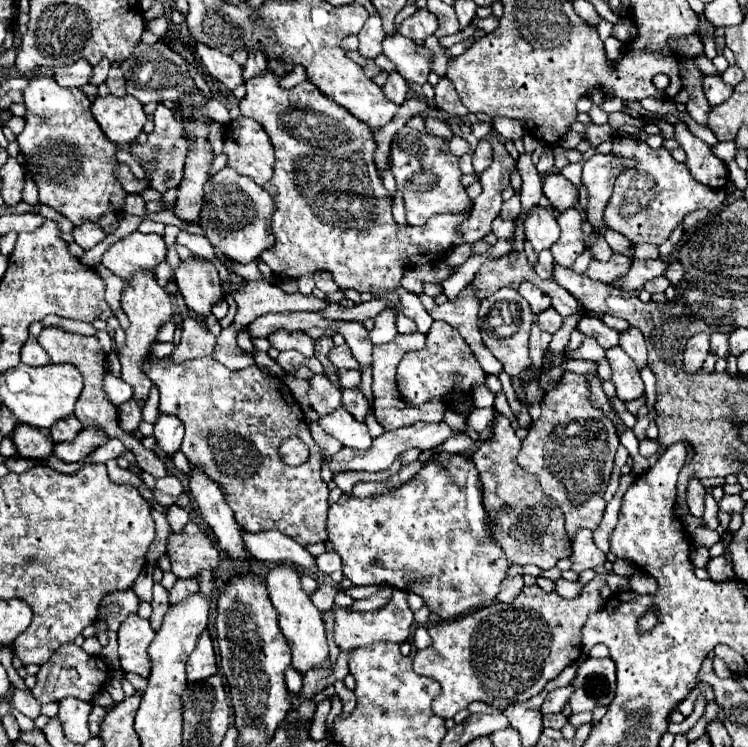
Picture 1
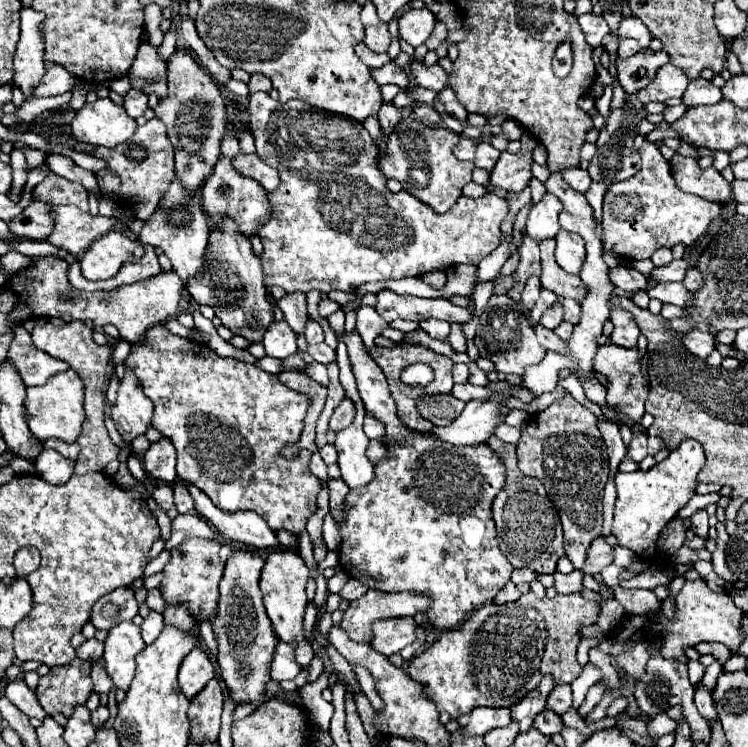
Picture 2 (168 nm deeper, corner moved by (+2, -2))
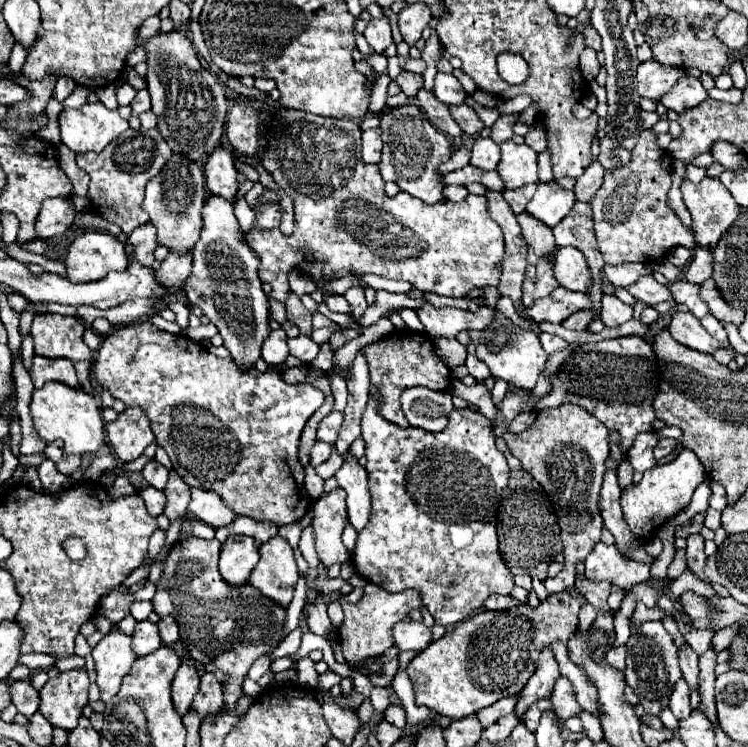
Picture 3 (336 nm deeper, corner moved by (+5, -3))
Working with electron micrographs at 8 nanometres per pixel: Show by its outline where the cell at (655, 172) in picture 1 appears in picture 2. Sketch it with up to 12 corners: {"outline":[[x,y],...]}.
{"outline":[[644,142],[638,180],[610,186],[604,250],[630,260],[694,244],[722,212],[676,186]]}

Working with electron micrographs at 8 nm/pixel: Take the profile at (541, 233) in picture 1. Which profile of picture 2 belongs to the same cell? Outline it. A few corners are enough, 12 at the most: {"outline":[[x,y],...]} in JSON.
{"outline":[[552,194],[532,204],[526,234],[556,238],[562,204]]}

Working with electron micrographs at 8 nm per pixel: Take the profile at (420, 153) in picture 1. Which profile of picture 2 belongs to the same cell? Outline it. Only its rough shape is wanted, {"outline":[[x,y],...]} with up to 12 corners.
{"outline":[[404,118],[380,162],[386,178],[448,212],[472,162],[446,128]]}

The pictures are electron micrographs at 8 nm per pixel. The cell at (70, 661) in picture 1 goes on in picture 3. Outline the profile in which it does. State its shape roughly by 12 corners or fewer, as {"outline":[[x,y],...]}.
{"outline":[[85,669],[63,671],[41,689],[39,711],[75,729],[87,705]]}

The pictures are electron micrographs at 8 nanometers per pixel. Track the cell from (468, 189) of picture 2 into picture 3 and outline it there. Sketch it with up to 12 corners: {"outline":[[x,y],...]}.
{"outline":[[461,185],[445,187],[447,201],[457,203],[467,197],[467,189]]}

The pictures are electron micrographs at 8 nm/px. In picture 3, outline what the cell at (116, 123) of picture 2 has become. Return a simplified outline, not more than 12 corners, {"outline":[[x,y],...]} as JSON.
{"outline":[[103,103],[59,113],[61,143],[103,151],[129,129]]}

